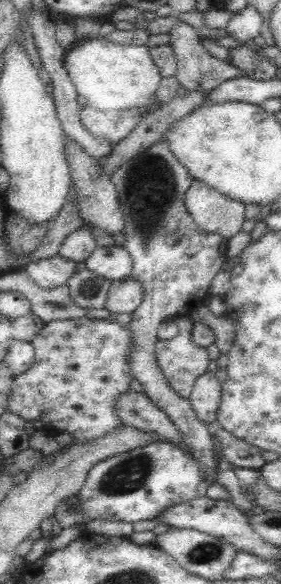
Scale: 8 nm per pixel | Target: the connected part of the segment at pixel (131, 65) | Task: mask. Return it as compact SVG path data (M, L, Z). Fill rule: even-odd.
M99 37L95 40L77 41L73 50L65 52L64 66L78 94L97 110L119 112L140 108L154 102L154 96L162 82L162 75L150 54L149 46L121 46Z

